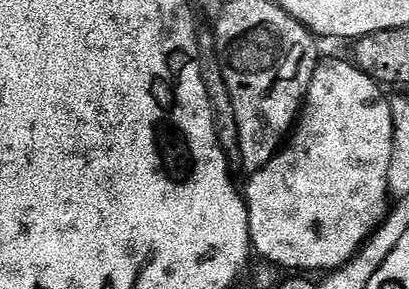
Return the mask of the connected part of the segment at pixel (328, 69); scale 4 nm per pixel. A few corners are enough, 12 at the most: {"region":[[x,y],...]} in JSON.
{"region":[[318,64],[243,189],[287,271],[346,265],[385,220],[393,107]]}

